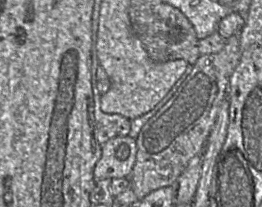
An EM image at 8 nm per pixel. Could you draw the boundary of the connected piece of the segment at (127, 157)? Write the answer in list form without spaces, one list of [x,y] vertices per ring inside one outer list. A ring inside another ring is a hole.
[[[115,136],[101,144],[101,157],[96,163],[95,180],[128,178],[136,162],[137,143],[130,136]]]

